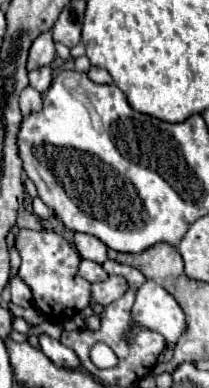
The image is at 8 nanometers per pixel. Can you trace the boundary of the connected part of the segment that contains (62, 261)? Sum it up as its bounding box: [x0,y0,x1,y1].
[16,228,90,322]

